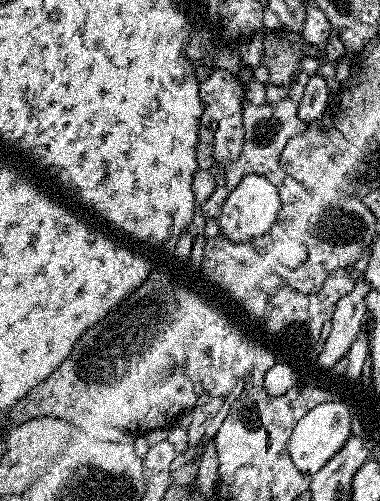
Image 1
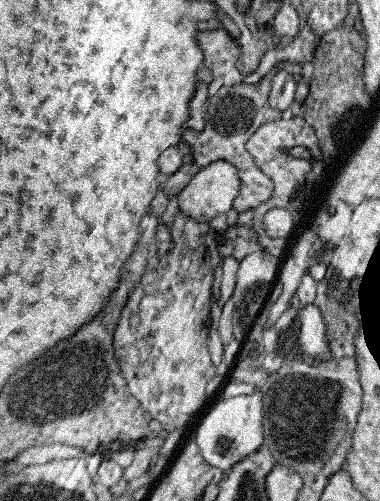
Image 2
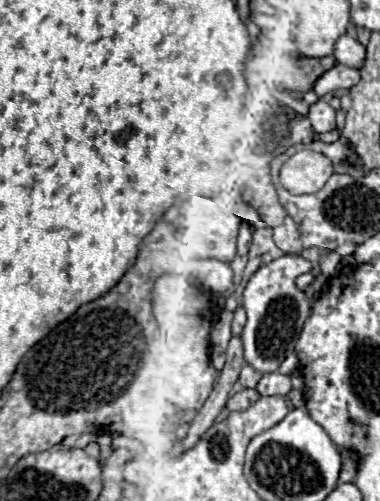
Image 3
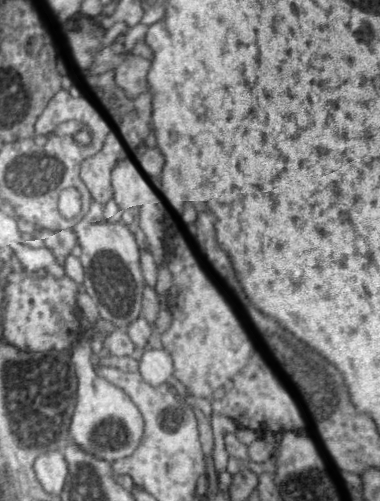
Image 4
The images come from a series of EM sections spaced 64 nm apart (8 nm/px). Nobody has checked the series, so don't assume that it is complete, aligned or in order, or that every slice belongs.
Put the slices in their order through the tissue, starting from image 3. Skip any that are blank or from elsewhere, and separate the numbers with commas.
3, 4, 2, 1

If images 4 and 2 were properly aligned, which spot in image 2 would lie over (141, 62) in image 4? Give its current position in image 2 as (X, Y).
(215, 38)

